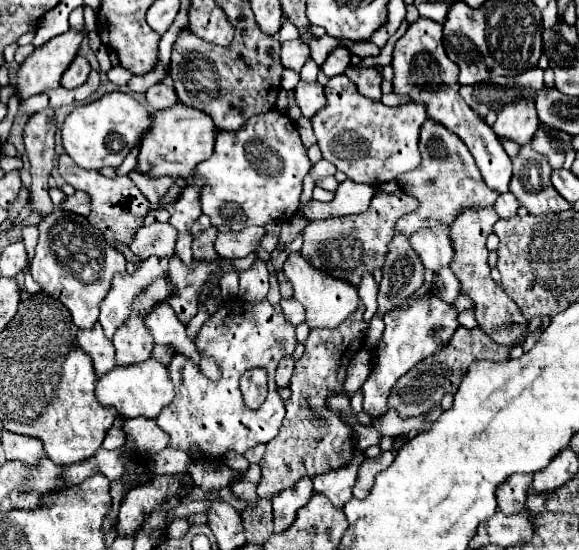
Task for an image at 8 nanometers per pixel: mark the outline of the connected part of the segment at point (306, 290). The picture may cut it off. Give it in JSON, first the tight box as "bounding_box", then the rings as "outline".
{"bounding_box":[282,252,358,327],"outline":[[[300,252],[290,254],[285,261],[282,271],[290,283],[294,285],[294,299],[298,299],[306,307],[306,323],[308,327],[336,327],[340,325],[348,315],[352,315],[358,307],[358,289],[354,285],[348,285],[346,281],[336,281],[334,277],[328,277],[320,273],[318,269],[310,269],[308,261],[302,259]]]}

